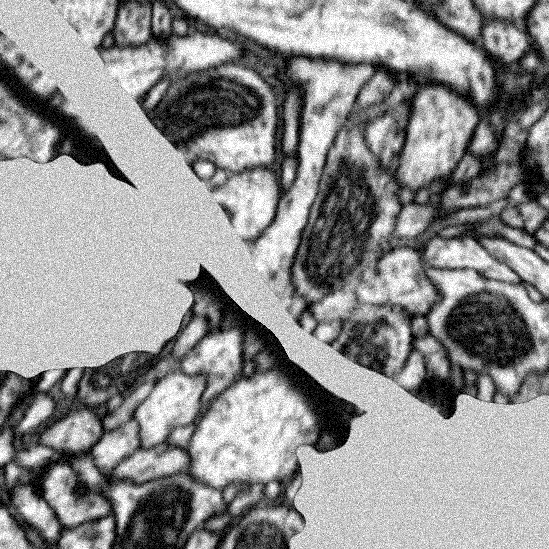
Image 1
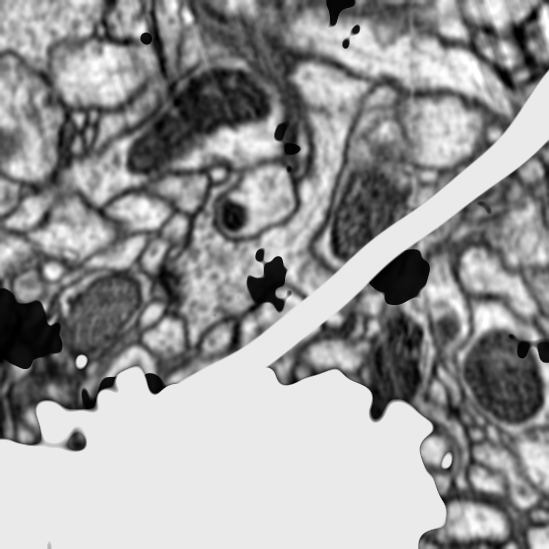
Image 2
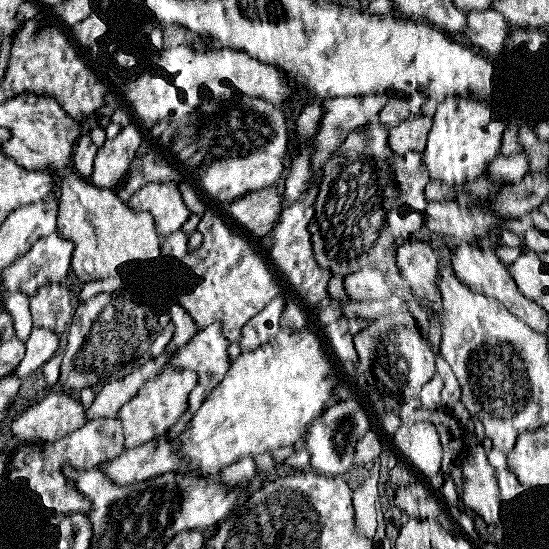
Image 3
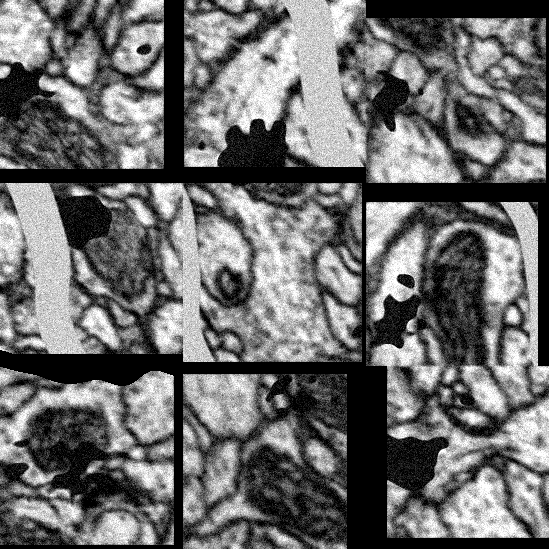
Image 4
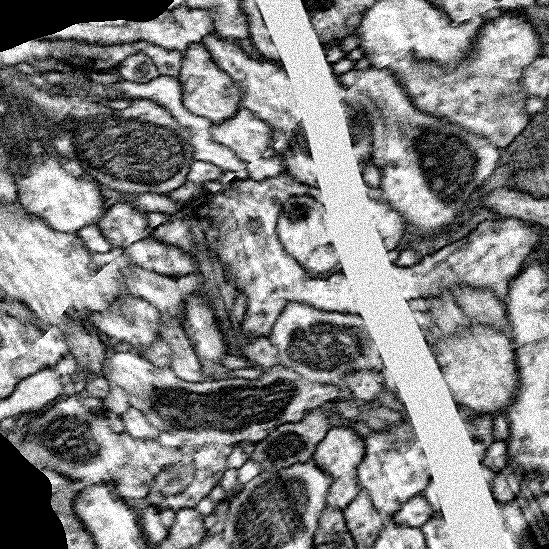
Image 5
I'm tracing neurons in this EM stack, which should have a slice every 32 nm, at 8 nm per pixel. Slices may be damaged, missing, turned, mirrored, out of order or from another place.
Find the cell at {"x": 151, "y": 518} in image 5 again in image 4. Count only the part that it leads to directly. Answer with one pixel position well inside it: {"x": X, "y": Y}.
{"x": 163, "y": 481}

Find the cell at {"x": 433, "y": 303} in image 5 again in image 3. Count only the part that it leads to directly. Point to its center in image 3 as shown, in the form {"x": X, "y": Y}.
{"x": 409, "y": 137}

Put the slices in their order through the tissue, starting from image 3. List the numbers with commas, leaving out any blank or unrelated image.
3, 4, 1, 2, 5

